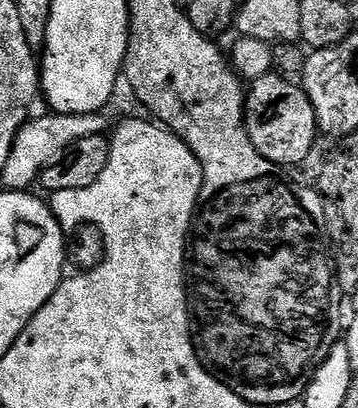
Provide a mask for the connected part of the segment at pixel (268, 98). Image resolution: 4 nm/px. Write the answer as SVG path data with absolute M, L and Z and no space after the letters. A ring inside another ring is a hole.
M274 72L248 86L245 95L245 130L255 151L278 167L303 163L304 157L311 155L319 138L315 107L311 107L311 99L305 94L304 88L287 83L287 79Z

